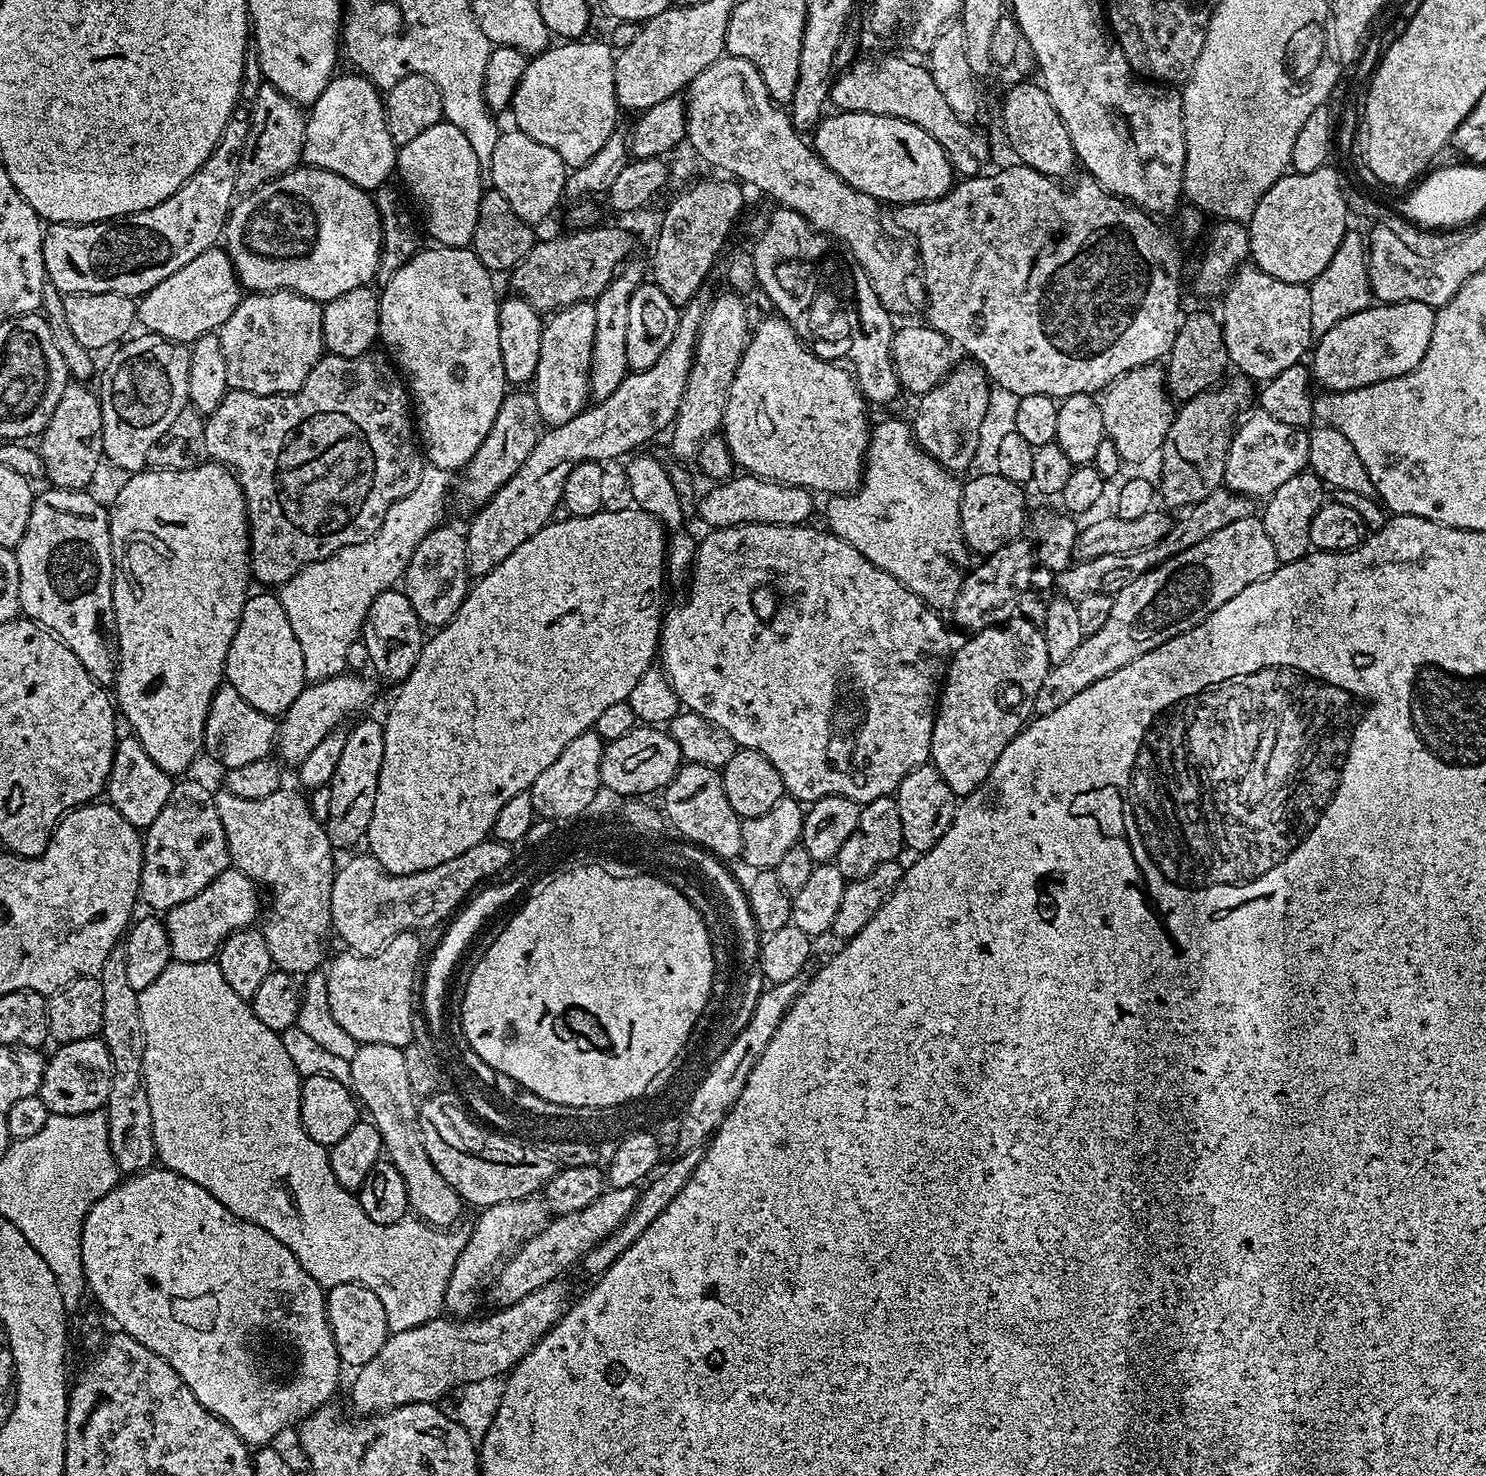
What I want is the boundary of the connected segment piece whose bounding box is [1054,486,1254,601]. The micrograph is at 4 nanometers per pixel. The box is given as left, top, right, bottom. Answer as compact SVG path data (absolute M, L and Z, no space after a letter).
M1227 486L1218 487L1210 494L1206 494L1202 502L1183 509L1173 519L1170 530L1166 538L1162 538L1162 542L1154 542L1154 546L1130 554L1104 554L1099 555L1098 558L1077 561L1066 571L1055 575L1054 580L1059 588L1057 591L1075 601L1085 597L1086 594L1115 594L1122 586L1134 582L1151 568L1157 568L1162 562L1174 558L1174 554L1182 554L1182 550L1190 550L1190 546L1198 546L1198 542L1206 542L1210 534L1218 534L1218 530L1230 526L1230 522L1238 522L1242 518L1253 515L1252 504L1253 501L1249 497L1230 491Z

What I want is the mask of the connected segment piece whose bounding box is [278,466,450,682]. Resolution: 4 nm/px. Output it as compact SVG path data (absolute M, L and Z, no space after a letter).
M426 466L422 470L418 486L414 486L414 490L406 494L406 498L394 502L390 510L386 510L382 526L378 526L378 530L370 538L366 538L366 542L339 548L337 552L318 562L310 562L305 568L298 570L294 578L279 585L278 595L282 610L286 610L286 618L290 618L290 630L294 630L298 646L302 646L305 681L329 680L347 669L344 667L348 664L348 655L361 639L374 598L378 598L378 594L395 589L403 581L404 571L408 569L414 550L422 542L422 538L426 538L426 534L430 534L432 529L443 521L440 519L444 516L444 503L448 500L448 480L450 474L446 470Z

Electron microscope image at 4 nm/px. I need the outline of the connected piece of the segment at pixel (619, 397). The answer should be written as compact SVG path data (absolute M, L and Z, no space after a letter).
M700 298L683 305L674 338L670 338L670 344L662 350L658 362L654 362L650 370L629 371L622 386L618 386L610 398L585 407L583 412L570 418L570 422L549 427L541 435L526 462L522 462L516 473L482 505L472 525L466 528L466 558L473 577L484 576L494 570L494 566L506 562L526 538L538 534L538 530L549 524L554 516L552 511L561 507L564 483L574 466L583 460L609 462L619 456L627 457L643 449L640 447L647 440L654 439L675 421L705 311L705 301Z

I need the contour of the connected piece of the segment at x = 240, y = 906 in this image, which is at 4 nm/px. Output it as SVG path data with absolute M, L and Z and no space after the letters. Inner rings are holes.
M229 867L202 894L194 894L188 902L174 906L163 917L164 929L170 938L173 960L182 962L206 962L219 953L230 934L253 927L262 912L258 885L237 868ZM257 892L257 893L256 893ZM260 912L260 913L259 913ZM256 915L257 920L256 920Z

